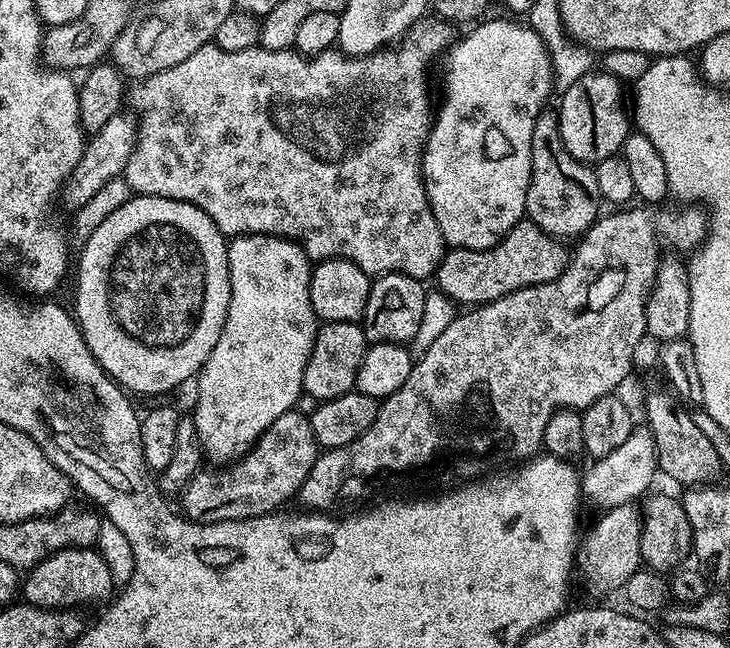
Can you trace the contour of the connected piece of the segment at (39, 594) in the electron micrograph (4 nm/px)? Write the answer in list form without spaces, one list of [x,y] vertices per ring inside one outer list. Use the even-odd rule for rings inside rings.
[[[95,547],[63,548],[38,562],[38,566],[27,569],[22,580],[23,599],[39,608],[53,610],[80,610],[83,604],[107,601],[113,595],[112,568],[104,561],[103,554],[96,551]]]

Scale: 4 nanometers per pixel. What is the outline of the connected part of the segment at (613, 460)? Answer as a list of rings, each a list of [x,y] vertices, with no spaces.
[[[646,426],[633,427],[630,438],[618,446],[618,450],[610,450],[599,457],[600,460],[588,473],[582,476],[582,492],[588,495],[592,504],[597,504],[600,510],[607,510],[614,506],[622,506],[637,501],[642,492],[647,493],[652,479],[658,476],[656,463],[656,443],[652,431]]]

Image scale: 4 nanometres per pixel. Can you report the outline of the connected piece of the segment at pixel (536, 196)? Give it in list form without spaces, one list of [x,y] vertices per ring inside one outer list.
[[[542,110],[531,134],[531,180],[526,192],[525,215],[546,233],[557,238],[579,237],[600,214],[595,171],[564,149],[559,115]]]

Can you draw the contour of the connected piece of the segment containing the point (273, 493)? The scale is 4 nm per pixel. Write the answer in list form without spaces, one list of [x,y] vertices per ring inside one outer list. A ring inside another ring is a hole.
[[[300,410],[282,414],[282,418],[274,418],[274,422],[263,432],[260,439],[229,467],[233,467],[229,472],[219,476],[216,472],[201,470],[193,480],[188,481],[178,496],[181,506],[184,507],[183,515],[193,522],[213,524],[219,520],[245,520],[251,516],[267,516],[269,512],[283,509],[284,503],[291,496],[295,497],[306,482],[317,455],[318,445],[314,438],[311,419],[305,413],[303,416]]]

